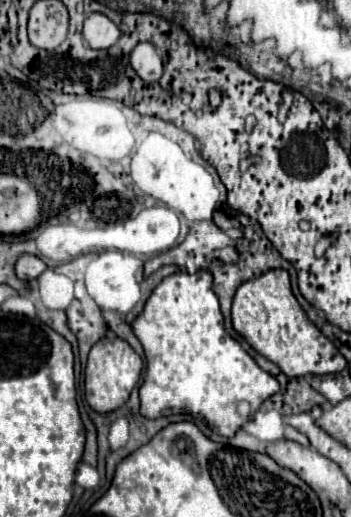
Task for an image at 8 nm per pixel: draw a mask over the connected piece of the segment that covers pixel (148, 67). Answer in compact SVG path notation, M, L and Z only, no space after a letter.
M140 42L132 50L130 64L144 82L156 82L162 76L162 60L150 42Z

